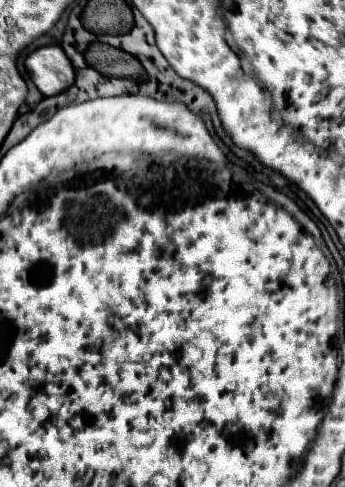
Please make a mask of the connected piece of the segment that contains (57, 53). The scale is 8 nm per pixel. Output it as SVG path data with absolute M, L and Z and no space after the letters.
M56 44L34 50L24 64L44 96L56 96L74 84L74 68L64 50Z

